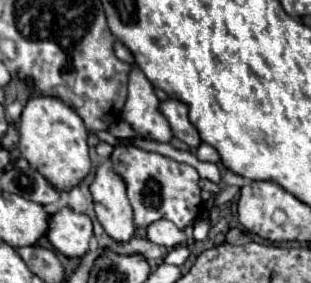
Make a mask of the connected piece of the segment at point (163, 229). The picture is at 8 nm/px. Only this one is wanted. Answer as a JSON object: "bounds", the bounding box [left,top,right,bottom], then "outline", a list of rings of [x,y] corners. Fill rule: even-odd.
{"bounds":[147,218,191,250],"outline":[[[161,218],[161,220],[147,226],[147,238],[153,244],[159,244],[159,246],[165,246],[167,250],[171,250],[177,244],[183,244],[183,242],[187,242],[191,238],[191,228],[179,230],[171,220]]]}

